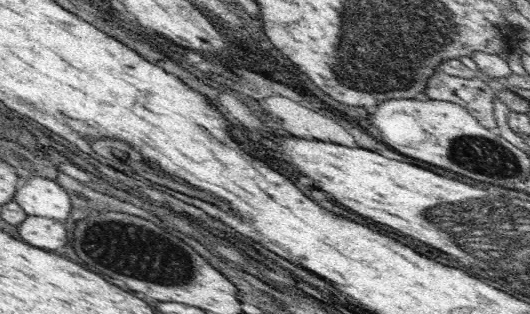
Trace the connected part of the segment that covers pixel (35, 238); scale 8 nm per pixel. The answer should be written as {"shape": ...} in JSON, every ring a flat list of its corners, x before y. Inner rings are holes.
{"shape":[[27,214,17,229,21,240,43,250,59,250,69,240,65,225,53,218]]}

